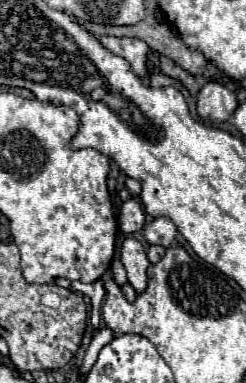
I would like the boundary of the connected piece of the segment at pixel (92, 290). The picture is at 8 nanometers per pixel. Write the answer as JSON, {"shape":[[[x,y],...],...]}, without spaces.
{"shape":[[[100,280],[90,282],[90,284],[74,282],[74,284],[72,284],[72,288],[74,288],[74,290],[78,290],[78,292],[82,292],[82,294],[86,294],[86,296],[90,298],[91,313],[89,319],[92,324],[92,334],[94,335],[98,332],[98,328],[100,328],[102,300],[104,300],[106,290],[104,290],[104,286],[102,286],[102,282],[100,282]]]}

